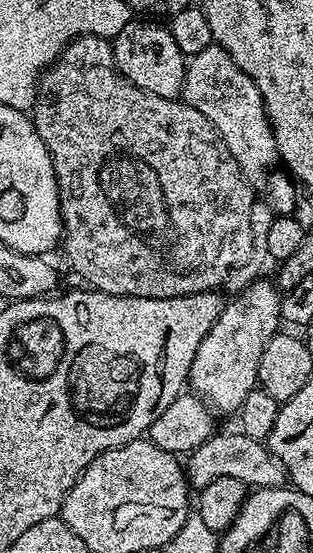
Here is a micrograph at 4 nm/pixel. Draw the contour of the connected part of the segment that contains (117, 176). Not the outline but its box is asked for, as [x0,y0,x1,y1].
[31,34,255,298]

